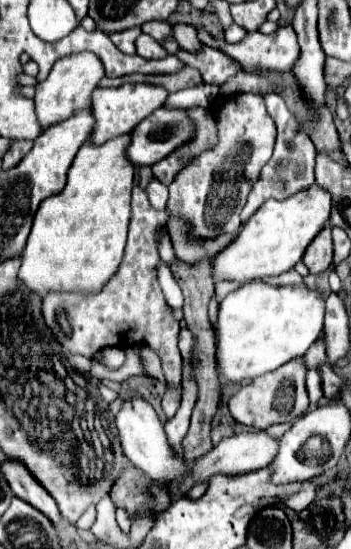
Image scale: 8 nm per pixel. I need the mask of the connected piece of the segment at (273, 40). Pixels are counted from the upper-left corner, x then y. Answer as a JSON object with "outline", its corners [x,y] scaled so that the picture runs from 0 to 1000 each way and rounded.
{"outline":[[[832,44],[798,47],[781,62],[712,58],[678,80],[650,80],[638,73],[604,69],[575,51],[564,51],[564,69],[581,80],[593,80],[593,84],[604,84],[615,91],[632,91],[650,102],[661,102],[667,109],[678,109],[689,117],[689,124],[701,124],[701,131],[735,131],[735,128],[826,128],[838,120],[838,109],[849,109],[849,69],[838,66],[838,47]]]}

